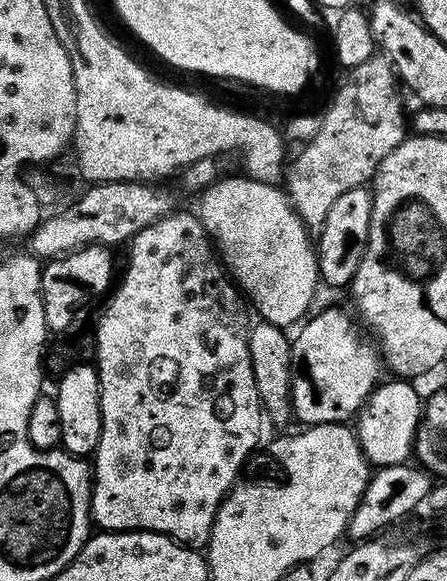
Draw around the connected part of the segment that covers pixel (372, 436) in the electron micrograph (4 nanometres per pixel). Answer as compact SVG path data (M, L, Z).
M399 377L390 381L392 383L383 381L376 386L371 396L359 408L358 416L353 423L355 437L359 440L363 456L375 469L408 462L413 455L415 431L419 428L421 395L419 399L414 385L411 384L414 382L404 381Z

